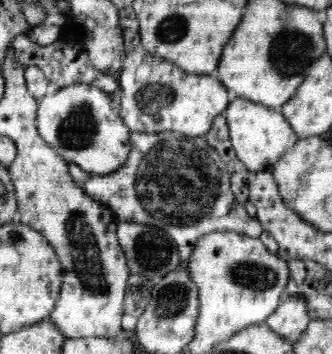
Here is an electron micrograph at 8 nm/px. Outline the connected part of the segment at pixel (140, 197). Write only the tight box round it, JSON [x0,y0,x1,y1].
[68,131,263,263]

